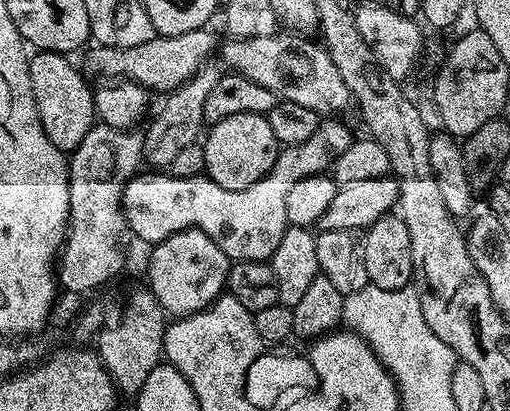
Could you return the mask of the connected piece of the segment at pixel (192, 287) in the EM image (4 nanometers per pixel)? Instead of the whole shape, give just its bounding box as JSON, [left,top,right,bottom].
[147,229,232,315]

